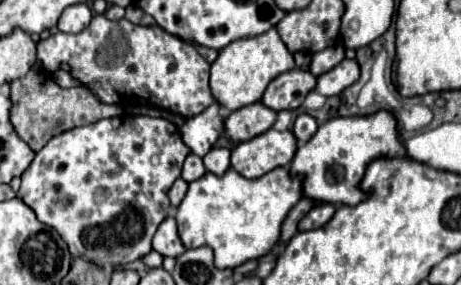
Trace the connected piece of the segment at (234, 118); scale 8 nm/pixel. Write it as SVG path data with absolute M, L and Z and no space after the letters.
M257 101L239 111L233 111L225 119L225 131L231 135L233 141L241 143L269 131L275 121L277 121L277 111Z

